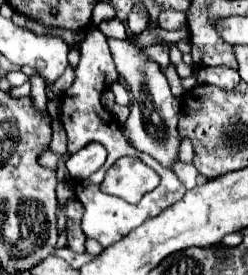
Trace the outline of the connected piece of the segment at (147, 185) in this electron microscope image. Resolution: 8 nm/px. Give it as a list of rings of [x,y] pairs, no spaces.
[[[122,156],[106,172],[100,188],[106,194],[118,196],[130,204],[142,200],[142,196],[158,186],[158,174],[138,158]]]

